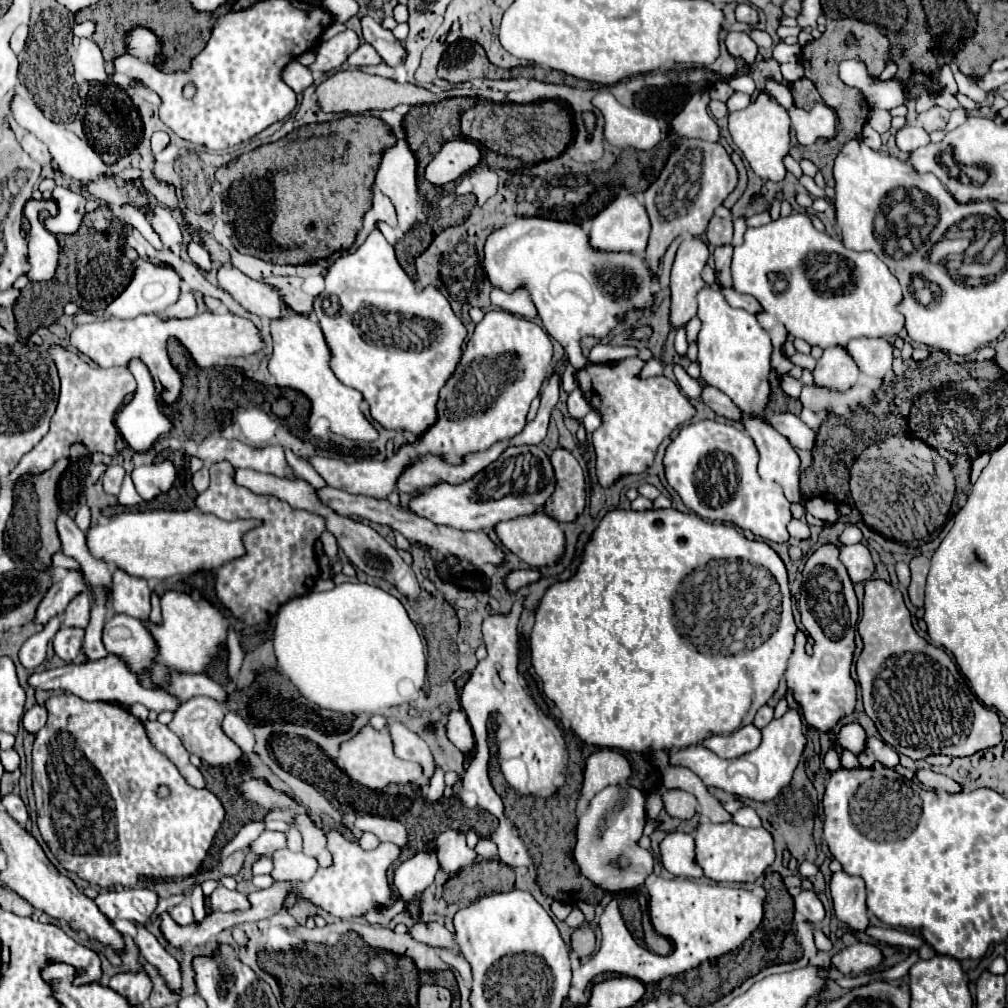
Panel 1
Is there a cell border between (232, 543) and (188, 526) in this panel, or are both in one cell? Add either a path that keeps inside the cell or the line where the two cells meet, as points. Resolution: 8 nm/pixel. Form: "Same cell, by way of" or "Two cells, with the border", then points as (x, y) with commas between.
Same cell, by way of (232, 542)

